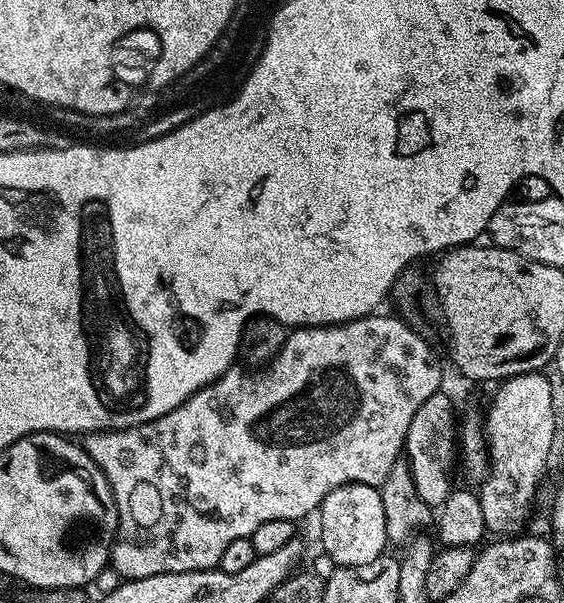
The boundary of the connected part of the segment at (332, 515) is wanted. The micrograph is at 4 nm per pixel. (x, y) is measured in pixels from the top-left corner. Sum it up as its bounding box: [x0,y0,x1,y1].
[316,483,387,567]

